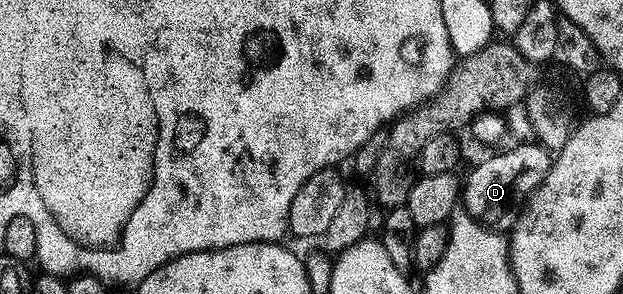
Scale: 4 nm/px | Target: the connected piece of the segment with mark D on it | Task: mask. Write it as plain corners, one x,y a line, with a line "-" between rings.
529,140
512,144
505,154
496,154
485,162
480,162
462,182
462,206
465,206
467,217
486,230
497,232
511,231
516,217
524,208
528,197
536,191
538,184
552,167
553,155
535,141

